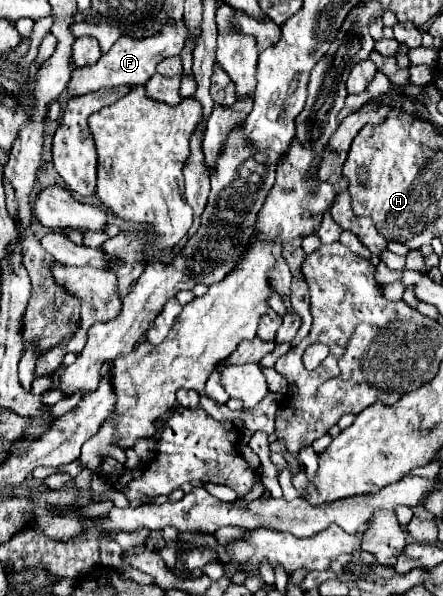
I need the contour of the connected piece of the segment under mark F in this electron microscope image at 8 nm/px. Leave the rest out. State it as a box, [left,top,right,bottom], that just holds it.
[69,21,189,95]

